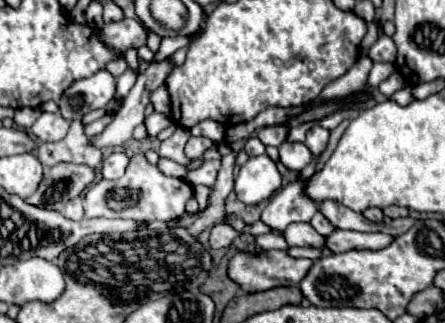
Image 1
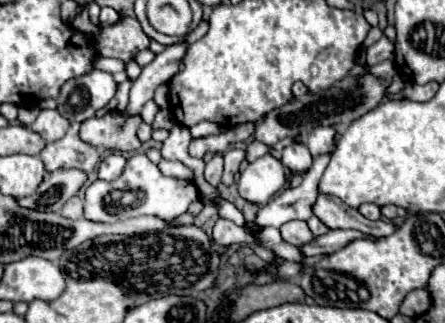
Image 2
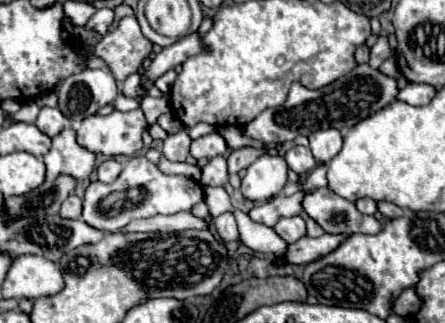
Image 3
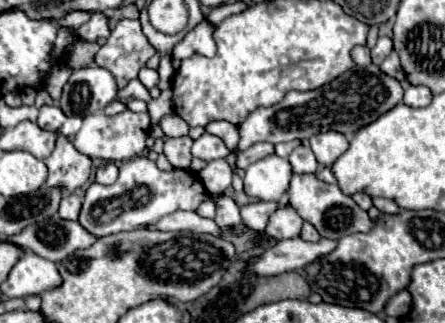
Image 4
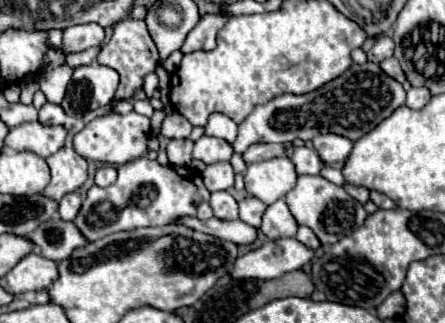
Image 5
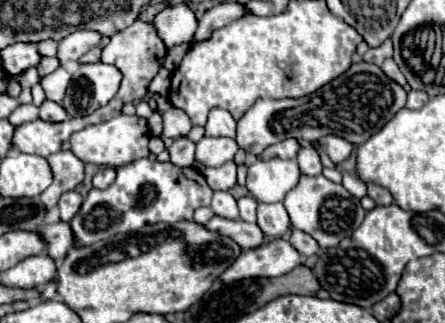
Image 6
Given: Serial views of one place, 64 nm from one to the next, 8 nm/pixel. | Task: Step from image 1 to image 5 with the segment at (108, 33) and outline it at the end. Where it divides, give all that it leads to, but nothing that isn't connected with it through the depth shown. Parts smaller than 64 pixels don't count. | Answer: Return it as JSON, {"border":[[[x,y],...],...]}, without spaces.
{"border":[[[128,18],[128,20],[122,20],[120,24],[116,24],[110,42],[104,44],[98,54],[98,64],[114,68],[120,74],[120,84],[118,84],[118,92],[116,92],[114,100],[124,100],[124,98],[132,96],[134,92],[138,92],[142,88],[142,78],[148,72],[154,72],[158,66],[158,48],[154,44],[154,40],[150,38],[144,20]]]}

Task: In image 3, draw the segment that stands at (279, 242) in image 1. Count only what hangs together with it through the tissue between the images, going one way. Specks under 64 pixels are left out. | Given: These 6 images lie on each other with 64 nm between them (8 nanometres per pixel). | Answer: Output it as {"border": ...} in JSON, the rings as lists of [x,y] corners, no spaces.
{"border":[[[222,214],[214,218],[214,224],[216,224],[216,232],[222,238],[222,242],[240,242],[240,232],[238,232],[238,226],[232,214]]]}

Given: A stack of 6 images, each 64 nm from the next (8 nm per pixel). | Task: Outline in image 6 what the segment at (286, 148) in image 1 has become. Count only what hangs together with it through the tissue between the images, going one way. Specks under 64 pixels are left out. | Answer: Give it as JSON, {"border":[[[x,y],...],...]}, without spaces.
{"border":[[[300,148],[298,156],[298,166],[300,166],[300,172],[306,174],[306,176],[318,176],[322,172],[322,162],[320,162],[320,156],[314,148]]]}

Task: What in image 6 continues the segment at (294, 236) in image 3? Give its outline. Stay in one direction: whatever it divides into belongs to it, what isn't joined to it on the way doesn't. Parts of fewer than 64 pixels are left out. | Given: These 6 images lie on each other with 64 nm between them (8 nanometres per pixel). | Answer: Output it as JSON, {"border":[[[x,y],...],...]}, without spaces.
{"border":[[[282,202],[258,204],[258,226],[266,236],[272,236],[272,238],[280,238],[288,230],[292,230],[290,216]]]}

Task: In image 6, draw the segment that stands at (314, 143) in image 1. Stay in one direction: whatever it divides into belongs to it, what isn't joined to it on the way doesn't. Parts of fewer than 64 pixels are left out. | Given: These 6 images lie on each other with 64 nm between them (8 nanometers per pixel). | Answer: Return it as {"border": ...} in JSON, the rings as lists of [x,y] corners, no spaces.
{"border":[[[322,136],[318,142],[320,142],[320,148],[328,154],[328,158],[334,164],[346,160],[352,154],[352,150],[354,150],[354,146],[348,140],[340,138],[340,136]]]}

